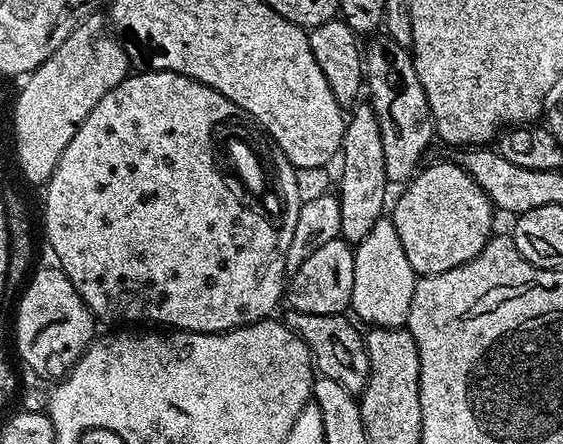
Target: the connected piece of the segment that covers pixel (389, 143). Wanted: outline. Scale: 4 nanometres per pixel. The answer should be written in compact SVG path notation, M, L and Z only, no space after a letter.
M387 37L380 38L370 38L369 47L367 43L363 51L363 75L367 80L367 95L369 91L367 99L379 121L379 133L383 136L383 165L387 169L389 182L393 185L405 185L422 166L421 154L428 149L429 142L434 142L433 118L427 105L427 93L423 93L423 85L419 85L419 77L415 73L410 48L395 45L395 41Z

